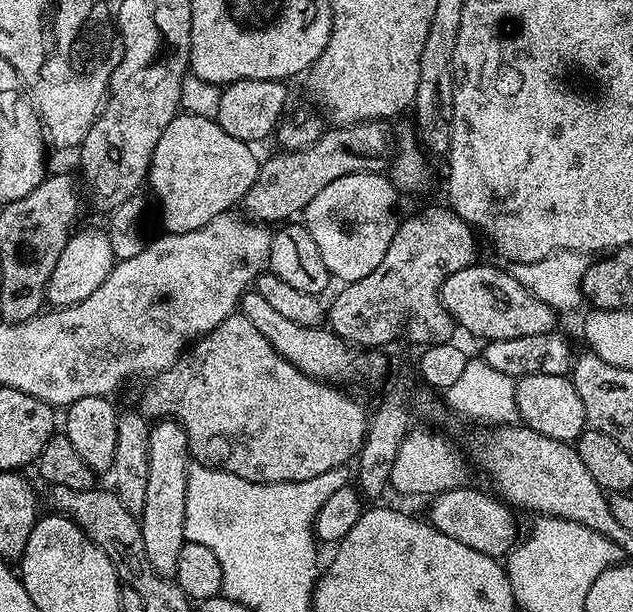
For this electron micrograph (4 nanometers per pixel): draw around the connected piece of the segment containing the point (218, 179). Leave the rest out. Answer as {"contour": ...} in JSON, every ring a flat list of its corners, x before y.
{"contour":[[178,112,163,127,159,143,151,155,148,188,153,188,165,233,195,231,211,219,240,206,257,178,259,157,252,153,250,142,235,139,219,127,214,118]]}

